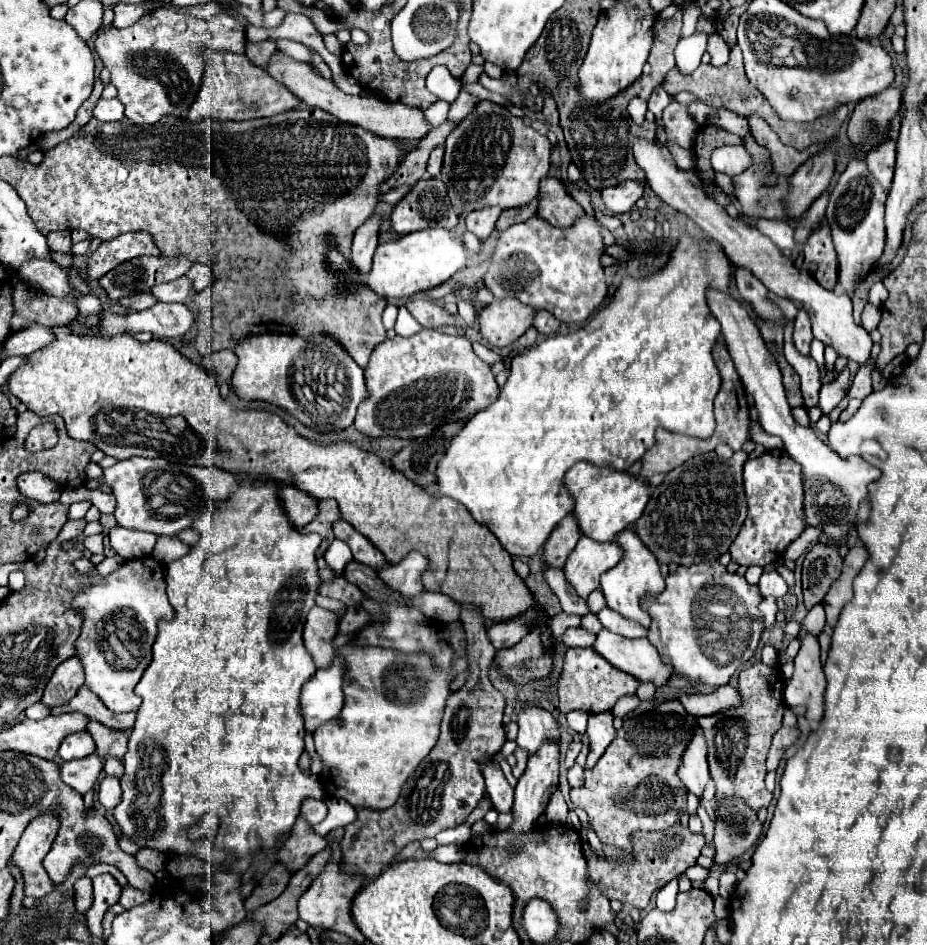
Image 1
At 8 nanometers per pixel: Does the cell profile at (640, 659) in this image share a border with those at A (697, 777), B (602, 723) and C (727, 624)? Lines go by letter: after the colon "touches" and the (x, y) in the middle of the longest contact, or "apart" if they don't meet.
A: apart
B: apart
C: touches (660, 655)

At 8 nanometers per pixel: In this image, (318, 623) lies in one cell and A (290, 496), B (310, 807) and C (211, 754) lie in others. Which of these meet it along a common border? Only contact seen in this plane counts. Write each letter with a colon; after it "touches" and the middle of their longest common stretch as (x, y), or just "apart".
A: apart
B: apart
C: touches (302, 638)

